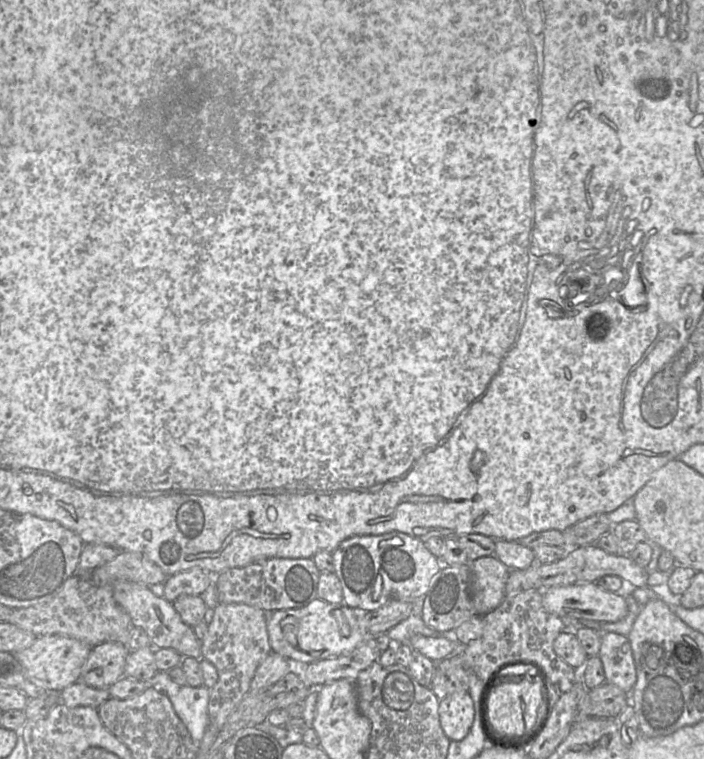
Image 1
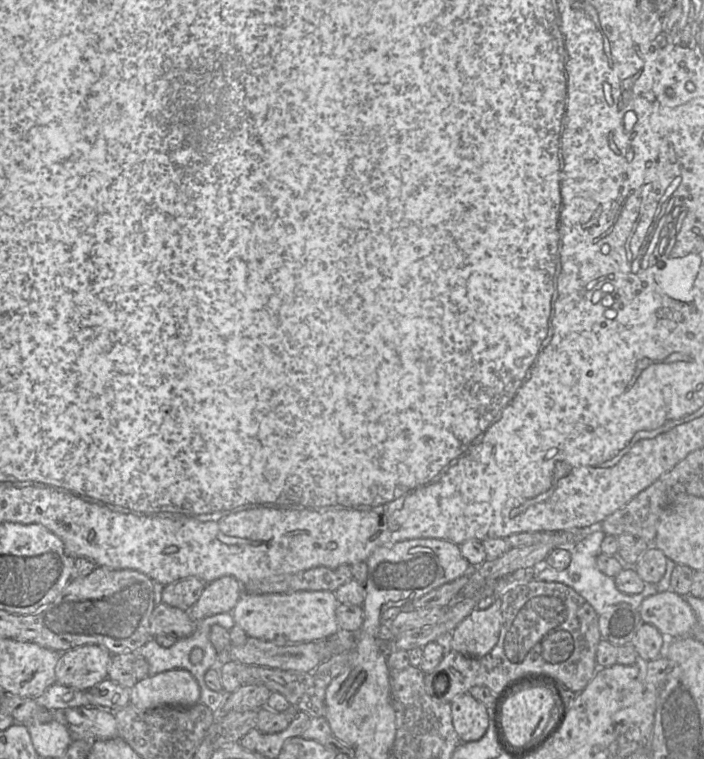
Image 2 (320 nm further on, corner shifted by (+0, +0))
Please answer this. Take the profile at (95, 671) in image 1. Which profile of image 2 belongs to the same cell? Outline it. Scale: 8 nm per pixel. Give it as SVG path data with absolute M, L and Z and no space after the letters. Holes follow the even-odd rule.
M97 645L65 651L56 665L56 683L78 690L90 690L108 678L112 656Z

